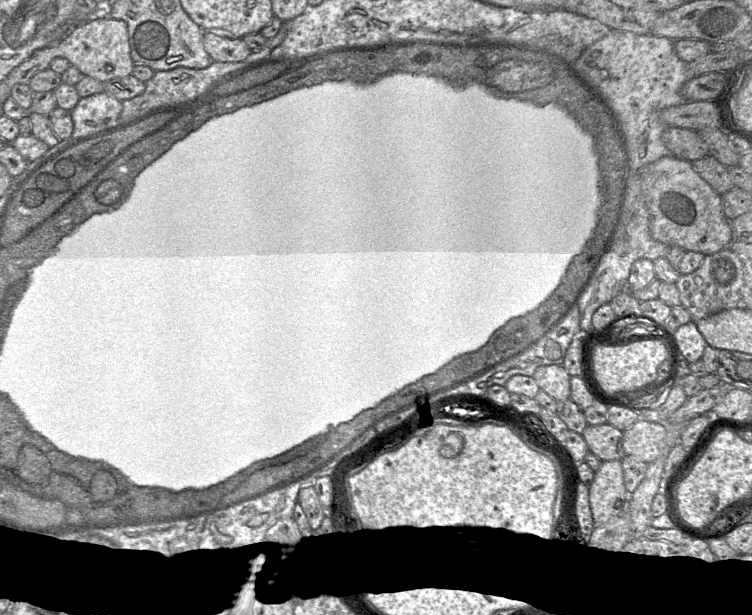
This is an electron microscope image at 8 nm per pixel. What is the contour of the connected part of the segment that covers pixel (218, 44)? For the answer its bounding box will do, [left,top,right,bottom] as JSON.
[203,31,252,62]

